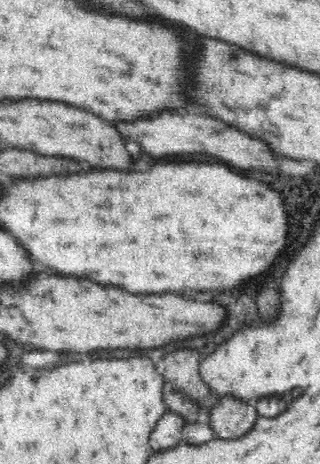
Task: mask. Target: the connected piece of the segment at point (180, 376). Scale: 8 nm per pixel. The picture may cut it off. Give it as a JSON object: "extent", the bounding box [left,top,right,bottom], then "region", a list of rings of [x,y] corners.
{"extent":[160,349,211,410],"region":[[[179,349],[164,355],[160,362],[160,372],[164,375],[165,382],[172,385],[176,391],[187,396],[187,398],[194,399],[200,410],[204,407],[208,398],[211,396],[210,387],[204,382],[200,375],[200,352],[198,349]]]}

